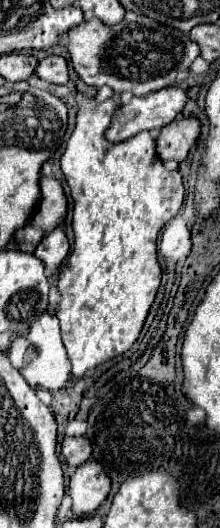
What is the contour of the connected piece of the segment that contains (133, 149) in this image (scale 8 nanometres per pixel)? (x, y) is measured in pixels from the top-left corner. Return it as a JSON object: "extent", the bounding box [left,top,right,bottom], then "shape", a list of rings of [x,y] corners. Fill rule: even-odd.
{"extent":[53,86,184,378],"shape":[[[54,86],[53,91],[60,99],[74,94],[78,102],[78,122],[60,158],[60,166],[74,200],[72,228],[76,240],[74,250],[60,270],[58,290],[62,300],[58,306],[58,318],[62,342],[72,364],[72,376],[82,378],[88,370],[126,352],[136,342],[160,286],[162,270],[156,258],[156,238],[162,226],[170,222],[182,208],[184,184],[178,170],[170,172],[164,168],[156,154],[156,140],[150,136],[150,132],[140,132],[124,142],[106,140],[104,132],[108,130],[114,112],[122,106],[118,98],[110,96],[100,102],[96,96],[86,96],[66,86]]]}

